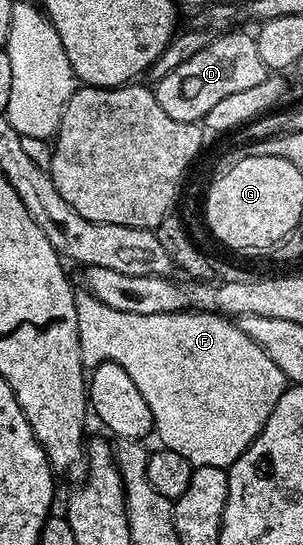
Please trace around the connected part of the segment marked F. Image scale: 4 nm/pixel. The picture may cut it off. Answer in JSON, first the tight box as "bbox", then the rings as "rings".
{"bbox":[76,290,286,470],"rings":[[[86,290],[77,295],[76,309],[78,310],[80,357],[83,358],[85,365],[95,366],[101,364],[103,360],[112,360],[118,366],[122,366],[122,370],[126,370],[126,374],[130,374],[130,382],[134,382],[134,386],[138,386],[142,398],[146,398],[146,406],[150,406],[155,435],[157,437],[160,435],[159,443],[163,447],[174,450],[174,454],[182,454],[182,458],[186,458],[194,466],[218,466],[225,470],[231,468],[232,463],[248,449],[250,442],[254,442],[254,438],[262,430],[266,418],[270,418],[270,410],[274,410],[278,398],[282,398],[286,387],[282,370],[278,370],[278,366],[274,366],[274,362],[270,362],[266,353],[240,329],[239,323],[233,322],[223,315],[214,312],[130,314],[126,310],[112,310],[110,306],[98,302],[98,298],[94,298]]]}

